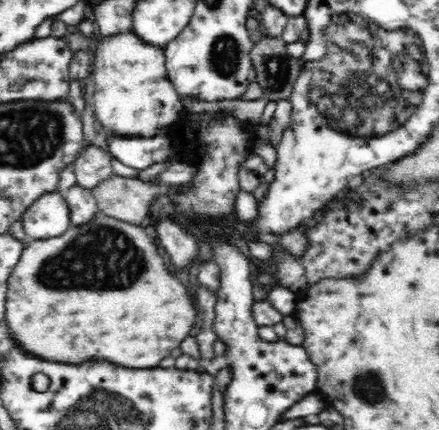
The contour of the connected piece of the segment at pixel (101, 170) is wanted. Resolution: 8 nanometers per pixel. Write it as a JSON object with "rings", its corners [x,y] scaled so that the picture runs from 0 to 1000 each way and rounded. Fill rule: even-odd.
{"rings":[[[214,330],[189,349],[162,381],[162,391],[171,400],[175,428],[210,442],[235,419],[257,409],[255,363],[237,351],[228,330]]]}

